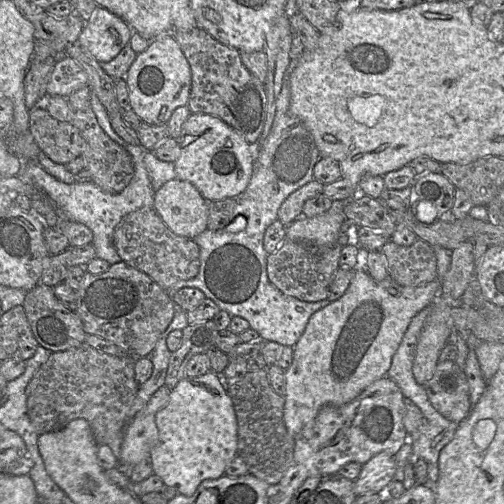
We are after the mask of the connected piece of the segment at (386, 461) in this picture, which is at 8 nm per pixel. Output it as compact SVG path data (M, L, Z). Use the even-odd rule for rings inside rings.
M382 451L361 466L361 471L354 480L356 496L365 494L384 494L387 485L394 480L396 471L395 457Z

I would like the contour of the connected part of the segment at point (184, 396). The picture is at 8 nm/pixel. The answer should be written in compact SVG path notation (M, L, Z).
M209 371L201 376L184 377L170 391L168 403L156 413L159 437L149 458L153 473L161 478L165 486L175 488L180 495L193 495L202 481L223 476L228 462L237 454L237 418L221 375L223 373Z

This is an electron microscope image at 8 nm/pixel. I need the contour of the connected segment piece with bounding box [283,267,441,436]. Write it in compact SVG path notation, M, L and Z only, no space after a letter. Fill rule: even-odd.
M355 268L346 292L337 301L331 302L310 317L303 334L293 347L292 363L284 373L283 420L288 433L292 436L297 435L324 406L349 403L375 380L386 376L392 357L411 320L437 298L440 284L441 280L436 278L416 287L403 287L390 277L377 281L365 269Z

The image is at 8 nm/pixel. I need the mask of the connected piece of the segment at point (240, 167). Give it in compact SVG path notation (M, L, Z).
M191 112L176 140L179 145L179 154L174 162L176 178L192 183L207 201L236 199L246 189L253 173L252 144L222 119L206 113Z

